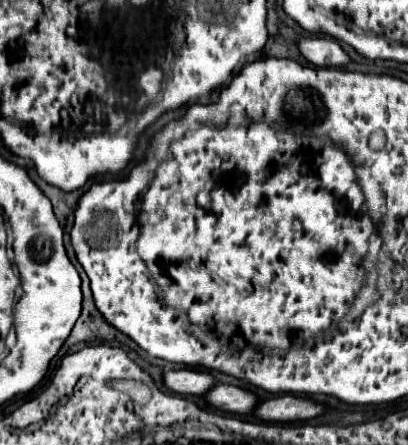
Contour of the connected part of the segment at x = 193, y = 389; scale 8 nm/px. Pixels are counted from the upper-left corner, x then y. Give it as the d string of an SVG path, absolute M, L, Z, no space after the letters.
M176 369L164 373L164 383L170 391L180 395L206 395L216 387L216 379L208 371Z

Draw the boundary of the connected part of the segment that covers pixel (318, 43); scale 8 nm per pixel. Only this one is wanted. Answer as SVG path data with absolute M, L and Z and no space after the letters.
M300 39L298 43L302 55L318 67L346 67L350 57L346 51L332 39Z

